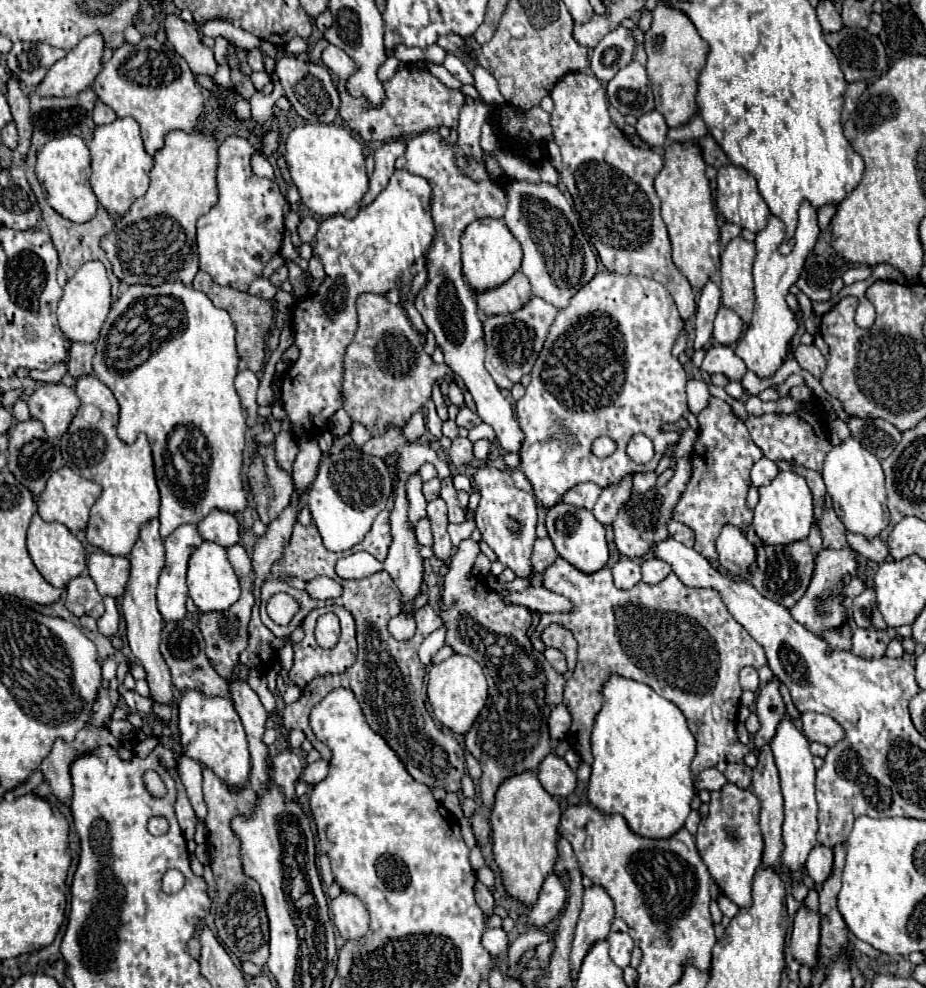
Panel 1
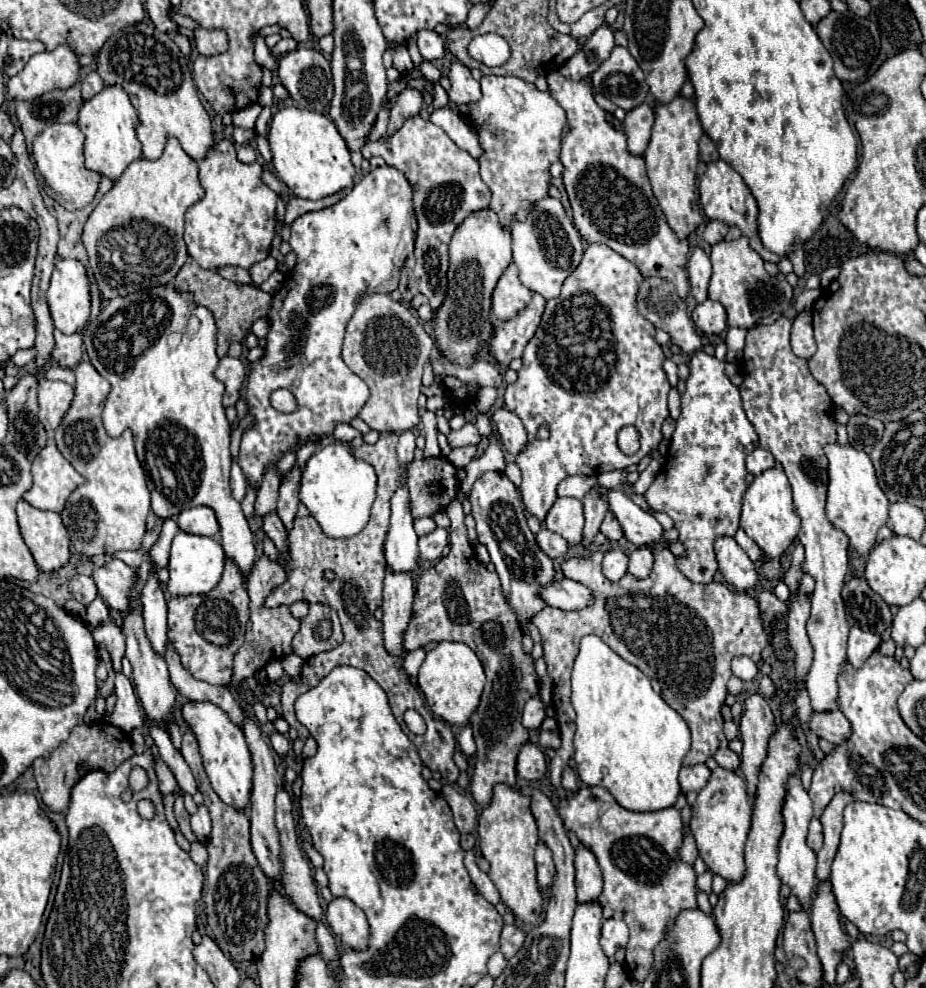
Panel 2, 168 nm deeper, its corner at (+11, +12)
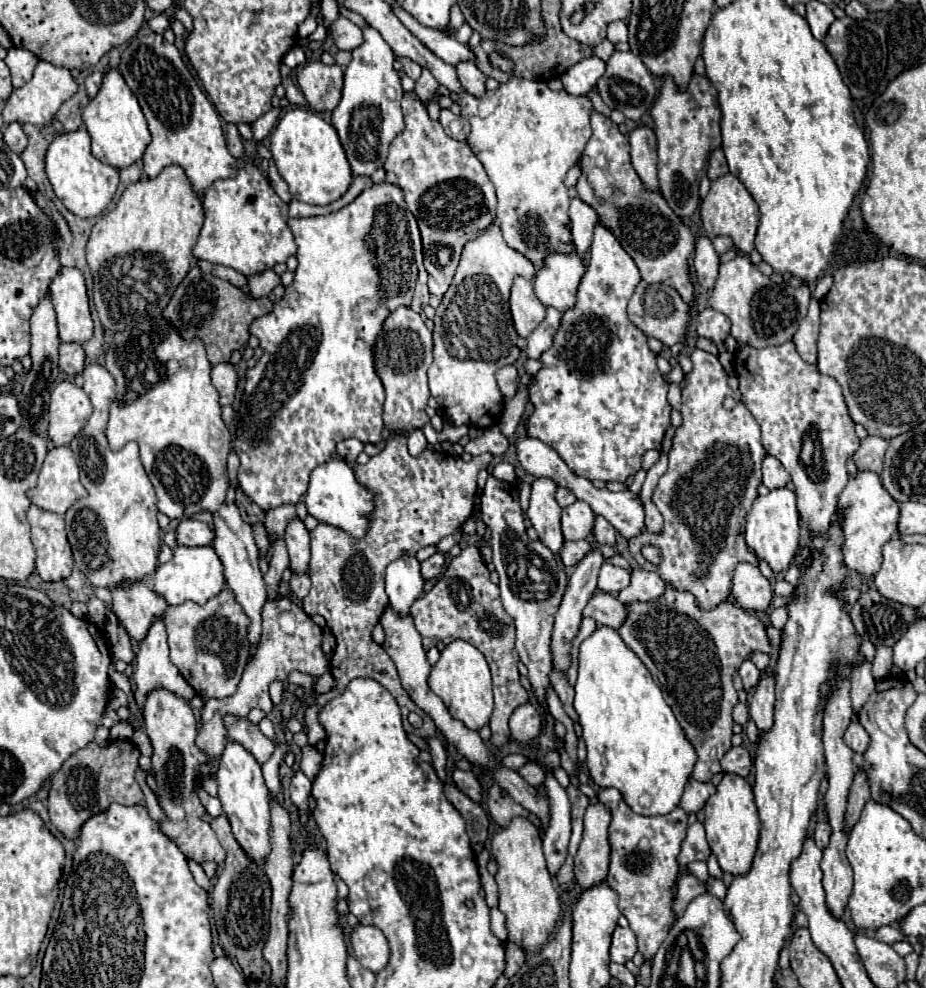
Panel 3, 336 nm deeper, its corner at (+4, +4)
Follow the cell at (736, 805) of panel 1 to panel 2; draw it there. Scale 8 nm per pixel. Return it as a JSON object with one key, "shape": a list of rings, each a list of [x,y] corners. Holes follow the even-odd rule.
{"shape":[[[718,766],[708,784],[698,792],[698,800],[692,806],[690,830],[706,866],[728,882],[740,882],[744,876],[744,844],[750,830],[750,814],[752,798],[746,792],[746,780]]]}

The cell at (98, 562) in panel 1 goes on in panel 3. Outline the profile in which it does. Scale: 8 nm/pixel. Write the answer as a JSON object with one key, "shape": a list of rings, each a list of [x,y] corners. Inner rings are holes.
{"shape":[[[143,580],[123,582],[111,592],[111,610],[133,640],[143,640],[153,618],[163,616],[163,612],[167,610],[167,602],[155,590],[147,588]]]}

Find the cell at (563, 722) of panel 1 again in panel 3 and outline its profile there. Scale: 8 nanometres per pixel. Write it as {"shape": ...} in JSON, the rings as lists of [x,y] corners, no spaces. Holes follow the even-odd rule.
{"shape":[[[523,704],[513,712],[513,716],[509,720],[511,736],[519,742],[533,740],[541,734],[543,722],[545,722],[545,718],[535,704]]]}

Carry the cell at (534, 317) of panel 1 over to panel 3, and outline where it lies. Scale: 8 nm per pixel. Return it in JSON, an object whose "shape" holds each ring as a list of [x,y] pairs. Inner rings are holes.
{"shape":[[[547,308],[545,320],[527,336],[527,358],[539,358],[543,350],[553,344],[553,334],[557,332],[561,320],[561,312],[555,308]]]}

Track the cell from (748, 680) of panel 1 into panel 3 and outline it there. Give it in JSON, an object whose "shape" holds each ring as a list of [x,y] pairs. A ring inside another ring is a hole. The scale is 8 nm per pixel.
{"shape":[[[745,660],[745,662],[741,664],[741,668],[739,668],[739,676],[741,676],[741,680],[743,680],[745,690],[751,690],[751,688],[757,686],[757,682],[759,682],[759,678],[761,678],[761,670],[759,670],[751,660]]]}

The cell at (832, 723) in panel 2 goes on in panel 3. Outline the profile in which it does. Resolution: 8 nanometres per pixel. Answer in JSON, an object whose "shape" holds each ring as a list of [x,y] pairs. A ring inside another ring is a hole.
{"shape":[[[851,722],[843,738],[845,738],[845,744],[853,752],[859,752],[859,754],[863,754],[867,750],[867,746],[869,746],[869,734],[863,730],[863,726],[859,722]]]}

